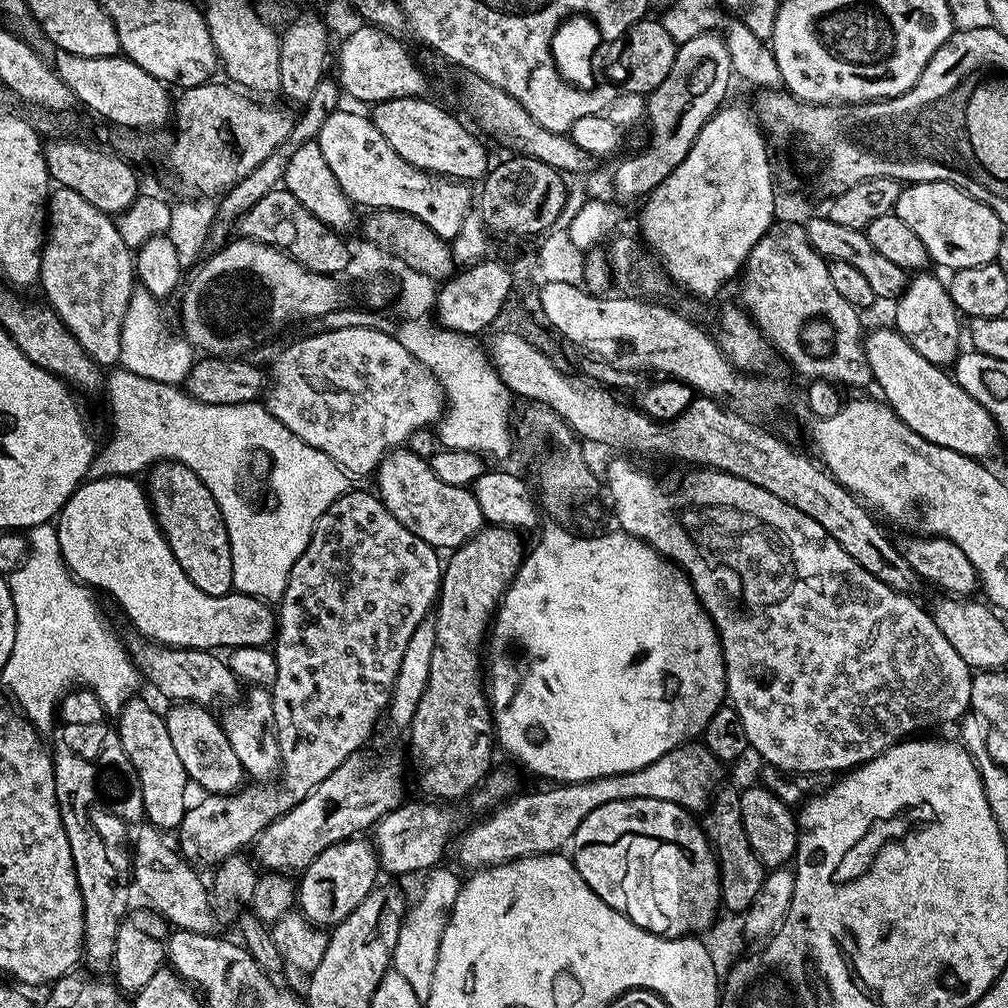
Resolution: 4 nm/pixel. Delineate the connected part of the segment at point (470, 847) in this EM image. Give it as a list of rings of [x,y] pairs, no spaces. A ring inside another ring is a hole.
[[[689,742],[662,754],[658,762],[650,762],[650,766],[642,766],[642,770],[610,774],[606,778],[594,778],[577,784],[544,786],[541,792],[528,792],[525,796],[517,794],[493,807],[489,811],[492,813],[485,820],[459,833],[455,841],[456,856],[462,867],[479,870],[527,856],[559,853],[563,849],[560,847],[563,844],[565,847],[571,841],[583,820],[592,811],[598,810],[598,806],[606,806],[606,802],[658,798],[689,810],[703,809],[709,803],[714,789],[721,783],[720,768],[721,761],[716,760],[703,743]]]

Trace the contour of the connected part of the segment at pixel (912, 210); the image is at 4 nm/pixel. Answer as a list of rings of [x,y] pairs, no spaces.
[[[946,182],[901,187],[894,215],[918,234],[922,246],[926,246],[929,261],[933,265],[941,264],[947,270],[993,263],[1000,254],[1000,240],[1006,235],[1005,225],[1000,223],[998,214],[994,214],[990,206]]]

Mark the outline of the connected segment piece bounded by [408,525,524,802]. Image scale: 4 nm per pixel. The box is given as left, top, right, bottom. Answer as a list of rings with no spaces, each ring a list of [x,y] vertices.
[[[487,525],[474,538],[455,549],[445,561],[440,581],[440,592],[434,610],[435,638],[430,673],[425,693],[414,710],[414,718],[408,729],[410,754],[417,772],[418,786],[429,799],[453,802],[473,792],[484,782],[491,771],[490,754],[494,740],[491,708],[488,705],[481,648],[487,635],[496,607],[503,599],[517,570],[523,563],[521,536],[515,529]]]

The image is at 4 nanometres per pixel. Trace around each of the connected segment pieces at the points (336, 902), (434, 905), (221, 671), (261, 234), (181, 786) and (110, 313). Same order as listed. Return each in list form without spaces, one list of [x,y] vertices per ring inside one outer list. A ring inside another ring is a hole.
[[[348,839],[322,850],[302,872],[298,880],[298,908],[311,924],[328,930],[342,923],[377,887],[376,872],[379,873],[381,867],[376,849],[367,839],[362,839]]]
[[[437,866],[425,875],[425,890],[405,915],[397,945],[394,946],[391,967],[406,978],[417,998],[427,1002],[434,986],[434,966],[438,962],[438,946],[448,925],[448,916],[460,893],[461,877],[456,877],[445,866]]]
[[[129,639],[126,644],[133,664],[139,668],[141,677],[147,683],[149,680],[168,702],[213,706],[212,704],[220,704],[223,700],[235,701],[241,695],[241,681],[237,680],[221,657],[220,660],[216,657],[219,655],[215,651],[203,648],[169,648],[154,644],[151,640],[135,639]]]
[[[283,187],[275,188],[266,198],[258,198],[246,214],[242,214],[238,221],[239,235],[245,240],[256,240],[268,244],[288,253],[301,263],[307,271],[316,271],[318,274],[336,276],[344,274],[347,262],[352,256],[353,249],[344,240],[345,237],[326,226],[294,194],[290,194]]]
[[[133,698],[124,703],[115,725],[122,750],[126,750],[126,758],[130,758],[138,774],[144,820],[159,830],[179,829],[186,811],[184,795],[190,789],[190,781],[174,745],[170,742],[170,730],[166,730],[163,715],[159,711],[156,713],[146,701]]]
[[[57,187],[55,191],[48,197],[48,215],[46,217],[46,239],[44,241],[44,250],[40,253],[40,278],[39,287],[44,287],[43,299],[46,301],[47,307],[53,308],[58,314],[60,321],[66,326],[66,330],[70,330],[70,334],[74,334],[74,338],[78,338],[78,346],[82,346],[82,350],[86,350],[86,354],[90,354],[90,358],[95,364],[101,366],[119,365],[119,355],[121,353],[122,339],[122,322],[126,315],[134,285],[137,283],[136,270],[134,267],[134,252],[126,246],[126,242],[122,242],[122,238],[116,229],[116,222],[113,217],[108,216],[102,210],[98,210],[94,206],[90,206],[90,202],[86,202],[86,198],[82,198],[82,194],[74,194],[74,190],[66,190]]]

